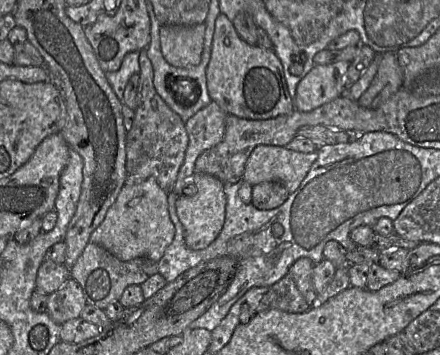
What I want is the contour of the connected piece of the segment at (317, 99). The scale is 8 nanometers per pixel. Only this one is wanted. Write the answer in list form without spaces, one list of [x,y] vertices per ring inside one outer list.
[[[347,61],[315,64],[297,85],[294,110],[309,112],[342,96],[349,66]]]

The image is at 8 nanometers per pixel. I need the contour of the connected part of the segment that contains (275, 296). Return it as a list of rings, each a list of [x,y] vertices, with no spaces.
[[[290,272],[269,287],[257,307],[257,313],[268,310],[282,310],[290,313],[303,313],[312,306],[298,290]]]

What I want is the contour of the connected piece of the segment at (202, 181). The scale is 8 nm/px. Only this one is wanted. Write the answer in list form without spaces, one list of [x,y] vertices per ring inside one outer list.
[[[194,173],[175,203],[176,213],[183,225],[185,243],[188,248],[201,250],[216,239],[225,222],[226,204],[227,197],[222,181],[209,174]]]

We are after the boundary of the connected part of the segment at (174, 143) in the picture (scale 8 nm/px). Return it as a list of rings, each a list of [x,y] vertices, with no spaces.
[[[146,50],[139,52],[140,65],[140,93],[135,111],[135,118],[126,138],[126,179],[125,184],[136,185],[147,178],[155,178],[158,184],[165,190],[171,191],[178,176],[179,169],[184,161],[188,147],[188,134],[185,122],[175,113],[160,97],[154,86],[154,69]]]

